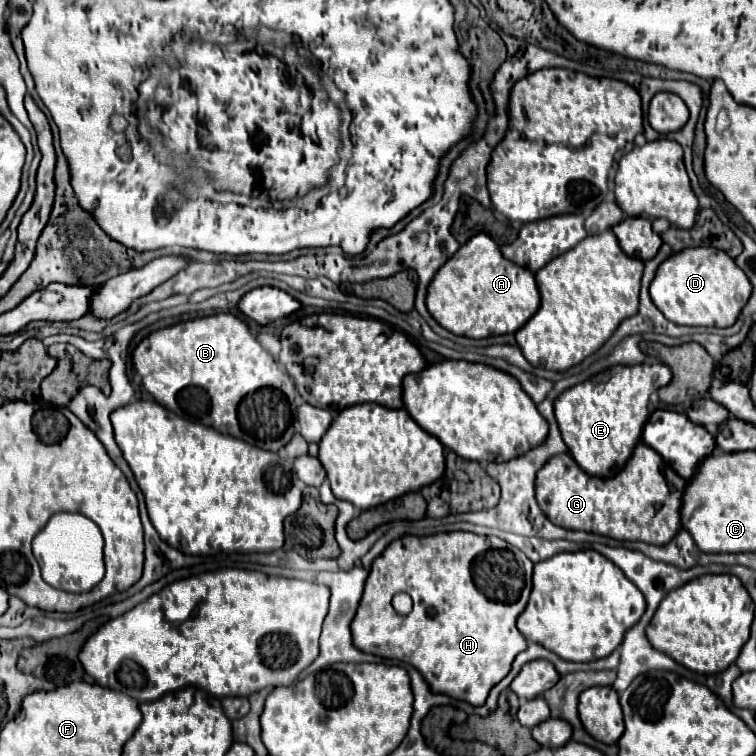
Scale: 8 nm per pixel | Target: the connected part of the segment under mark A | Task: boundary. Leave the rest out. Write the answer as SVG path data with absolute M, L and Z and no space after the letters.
M488 234L474 236L438 270L426 298L426 306L438 324L452 334L468 338L514 334L540 306L540 292L532 270L524 270L506 260Z

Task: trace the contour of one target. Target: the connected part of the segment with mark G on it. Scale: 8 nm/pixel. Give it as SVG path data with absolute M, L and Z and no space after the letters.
M638 444L632 458L624 466L622 472L618 472L614 478L596 478L586 474L576 460L570 454L558 454L542 466L536 478L536 498L542 506L544 514L554 522L556 526L568 528L568 530L584 530L594 532L602 536L610 536L614 540L638 540L654 546L668 544L682 528L680 522L680 508L682 508L682 496L686 490L686 480L680 478L666 462L662 462L662 456L652 450L646 444Z

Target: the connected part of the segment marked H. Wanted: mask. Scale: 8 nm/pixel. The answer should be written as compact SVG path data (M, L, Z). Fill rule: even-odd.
M472 532L436 536L406 534L390 542L372 562L364 584L364 596L350 624L354 646L368 654L412 664L432 692L464 700L472 706L482 706L492 686L510 672L516 654L526 650L526 638L518 632L516 618L526 608L532 590L532 566L534 564L526 554L500 538L484 538ZM398 592L406 592L414 602L412 612L406 616L392 608L392 598Z

